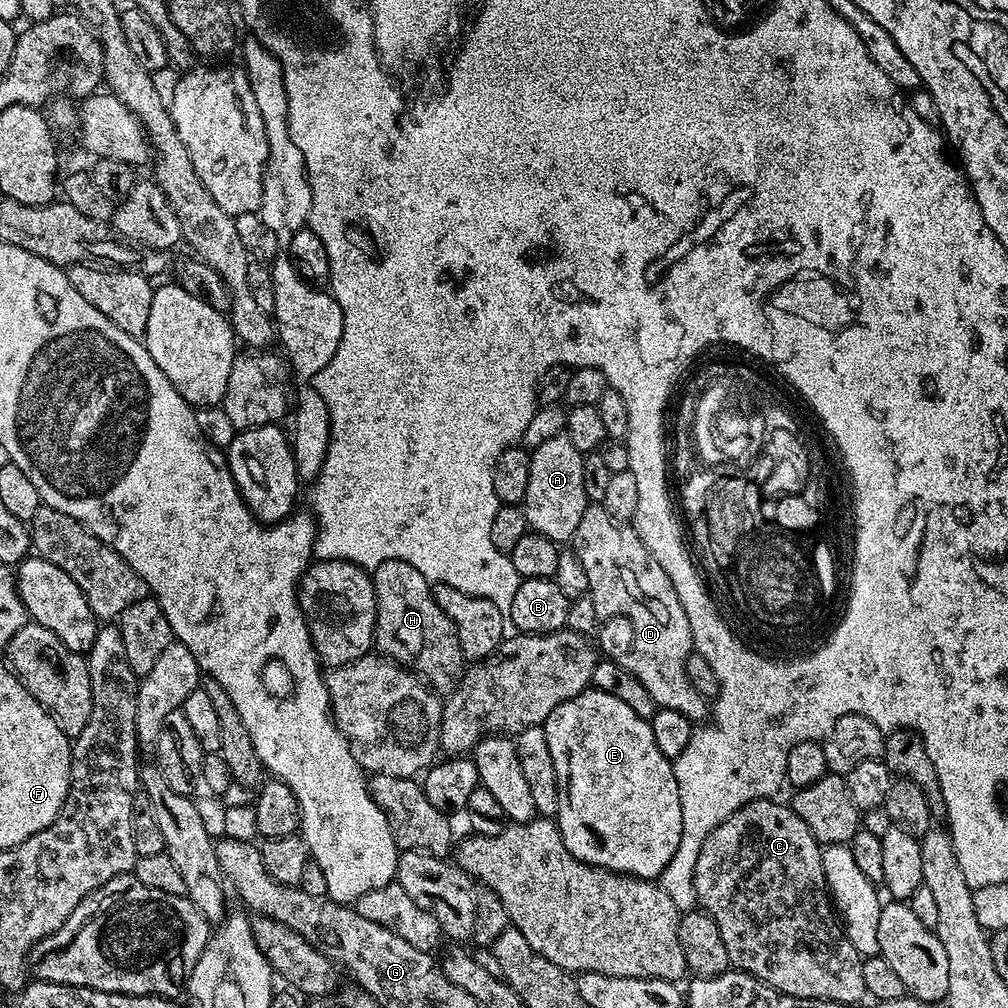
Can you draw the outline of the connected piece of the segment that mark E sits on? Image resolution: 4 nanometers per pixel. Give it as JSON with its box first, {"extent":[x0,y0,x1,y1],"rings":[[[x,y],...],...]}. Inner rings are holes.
{"extent":[542,690,682,881],"rings":[[[585,690],[554,706],[552,713],[544,719],[542,727],[546,734],[546,743],[550,745],[550,758],[554,758],[554,770],[558,774],[558,810],[554,819],[560,828],[562,842],[566,842],[566,850],[570,850],[574,858],[593,864],[595,868],[604,868],[607,872],[620,872],[623,876],[636,876],[640,880],[655,881],[659,878],[666,870],[670,858],[674,858],[674,850],[678,850],[678,842],[682,838],[682,802],[678,798],[678,782],[674,778],[673,761],[666,759],[662,750],[658,750],[651,723],[638,718],[638,714],[634,714],[630,706],[618,702],[618,698],[610,698],[610,694],[605,692]]]}

